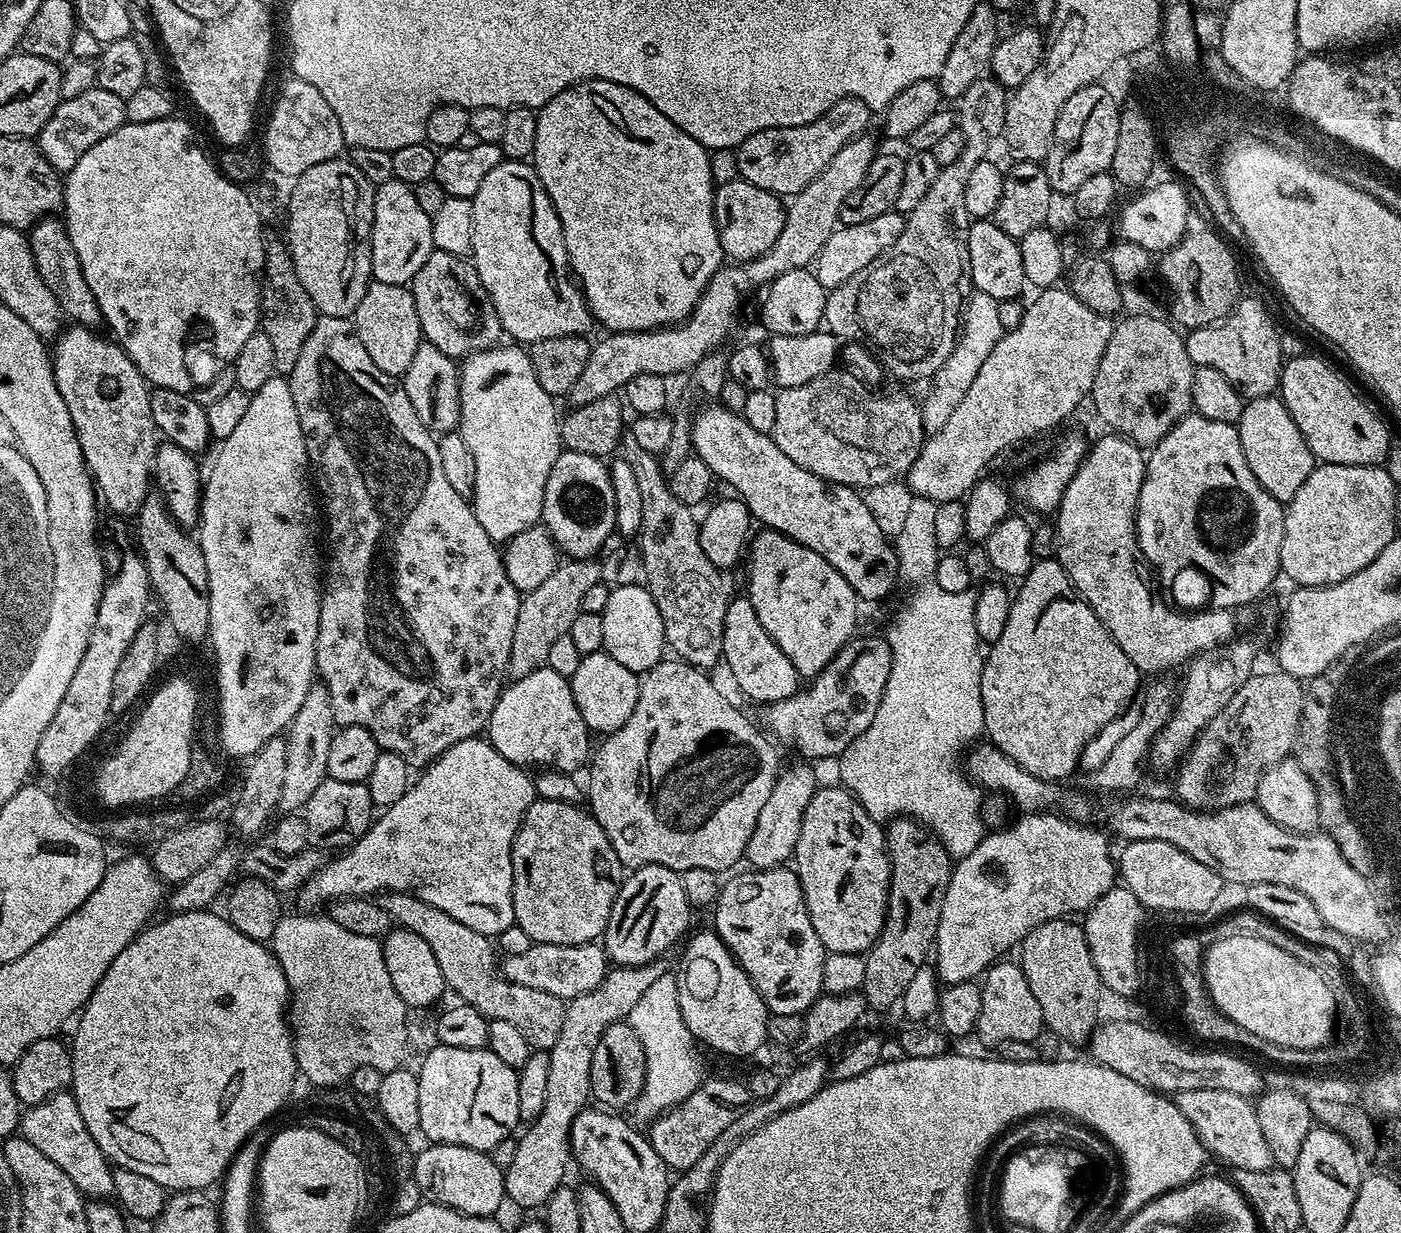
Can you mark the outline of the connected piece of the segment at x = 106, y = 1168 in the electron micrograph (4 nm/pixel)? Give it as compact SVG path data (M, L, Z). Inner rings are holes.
M71 1091L56 1092L40 1104L34 1104L23 1109L19 1135L24 1136L50 1162L54 1162L78 1186L81 1196L85 1198L108 1198L114 1193L113 1165L103 1150L94 1142L90 1130L86 1130L86 1122L82 1122L82 1110L78 1110L78 1102Z

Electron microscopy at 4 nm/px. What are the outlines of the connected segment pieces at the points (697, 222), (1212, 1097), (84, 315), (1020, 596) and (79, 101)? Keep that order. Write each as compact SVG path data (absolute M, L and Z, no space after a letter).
M583 80L580 84L572 84L562 94L550 98L544 107L536 112L538 135L534 138L534 150L530 163L536 169L538 178L554 206L560 219L564 245L571 271L578 281L584 294L584 303L592 312L592 319L597 325L613 332L651 332L654 328L675 326L685 320L696 308L702 298L706 286L711 282L712 275L722 267L725 254L720 248L720 239L714 218L712 193L714 185L710 174L709 149L704 148L697 140L690 138L658 106L651 104L645 96L609 80Z
M1186 1090L1175 1093L1178 1110L1186 1114L1190 1126L1204 1143L1205 1149L1228 1163L1229 1169L1266 1170L1273 1167L1270 1146L1258 1126L1258 1114L1247 1096L1230 1094L1230 1090Z
M45 217L33 225L28 234L31 253L34 254L35 269L50 292L57 299L61 313L71 323L81 327L95 329L103 323L101 307L98 306L94 292L90 289L86 276L82 274L82 266L77 251L70 242L67 227L63 221L55 217Z
M1055 558L1036 560L1032 569L1022 577L1019 584L1020 589L1015 589L1012 597L1010 618L1006 618L1006 627L1002 630L1002 638L998 638L998 642L990 645L984 657L984 669L980 683L982 686L984 730L990 743L998 750L1002 750L1002 754L1006 754L1006 758L1010 758L1018 766L1022 766L1022 770L1030 770L1030 774L1043 780L1064 782L1067 781L1067 776L1079 766L1080 755L1083 754L1084 747L1099 734L1100 728L1106 727L1115 716L1120 716L1127 710L1128 703L1135 698L1136 691L1140 688L1142 673L1134 666L1134 662L1130 662L1130 658L1126 658L1122 646L1118 646L1118 642L1114 642L1114 638L1106 630L1104 623L1094 614L1094 610L1090 610L1090 606L1076 593L1076 587L1070 582L1070 578L1059 560Z
M98 87L86 90L86 94L81 94L78 98L61 100L54 114L50 114L50 122L42 126L38 137L40 153L46 162L50 162L50 166L54 166L54 170L61 174L74 170L90 146L98 146L102 138L114 134L114 130L124 125L124 101L118 98L118 94L110 94L110 90Z

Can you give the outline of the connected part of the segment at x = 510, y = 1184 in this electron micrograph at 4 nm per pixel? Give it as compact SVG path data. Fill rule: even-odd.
M652 961L648 964L639 964L633 968L609 967L608 973L586 994L576 996L567 1001L564 1017L562 1018L562 1030L558 1033L558 1042L548 1052L550 1058L550 1075L546 1082L546 1104L542 1106L542 1114L538 1114L536 1120L527 1125L524 1133L519 1133L514 1150L514 1162L504 1169L504 1195L509 1201L513 1200L520 1208L543 1209L547 1204L550 1194L558 1190L564 1183L564 1175L570 1165L570 1145L572 1143L572 1123L578 1114L584 1111L589 1103L592 1087L590 1086L590 1062L594 1062L594 1046L598 1046L598 1038L606 1030L606 1026L621 1023L627 1017L634 1002L646 994L646 989L660 978L668 970L665 961Z

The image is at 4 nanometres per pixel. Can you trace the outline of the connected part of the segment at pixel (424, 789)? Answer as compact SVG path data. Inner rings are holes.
M473 738L450 746L413 779L406 794L402 798L398 798L398 802L394 802L394 806L383 809L373 819L372 825L364 831L363 836L355 844L351 845L350 850L341 851L337 855L340 856L337 860L329 859L319 872L315 872L309 877L299 889L298 897L300 896L300 900L304 904L324 906L333 900L343 900L346 896L371 897L373 894L411 892L422 902L426 902L430 906L438 906L438 910L446 910L446 914L450 914L450 918L458 918L458 922L462 922L462 926L470 926L470 930L478 930L478 934L483 936L498 938L502 934L502 930L506 930L511 924L516 923L512 905L512 843L516 837L516 831L520 829L520 823L526 810L530 810L532 803L538 799L533 777L531 775L528 777L524 772L527 771L521 765L512 764L506 758L502 758L502 754L498 754L498 750L494 750L494 746L488 743L487 739Z

